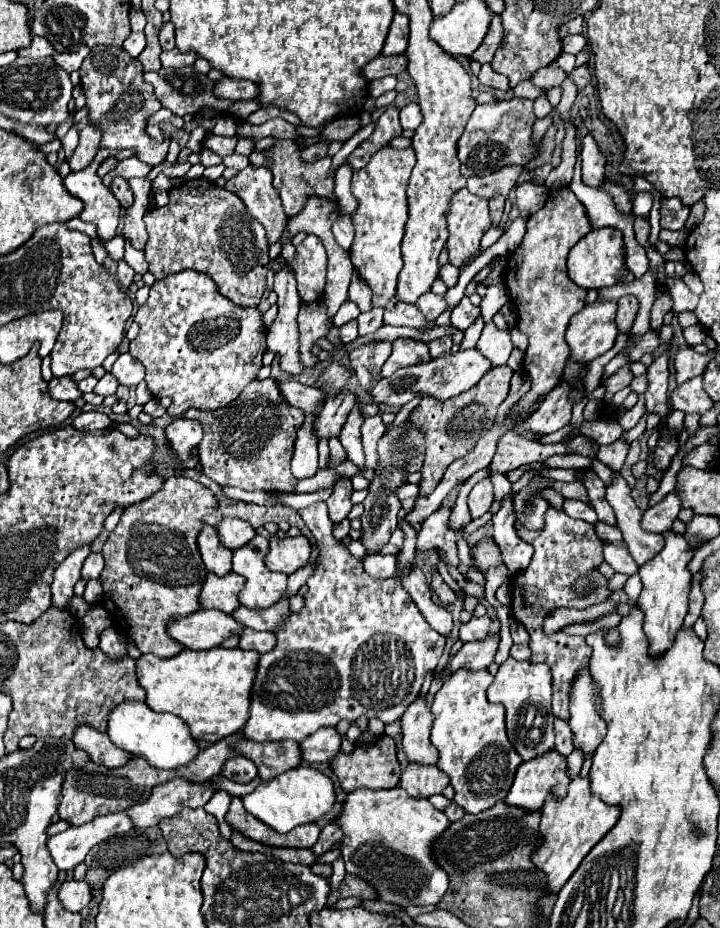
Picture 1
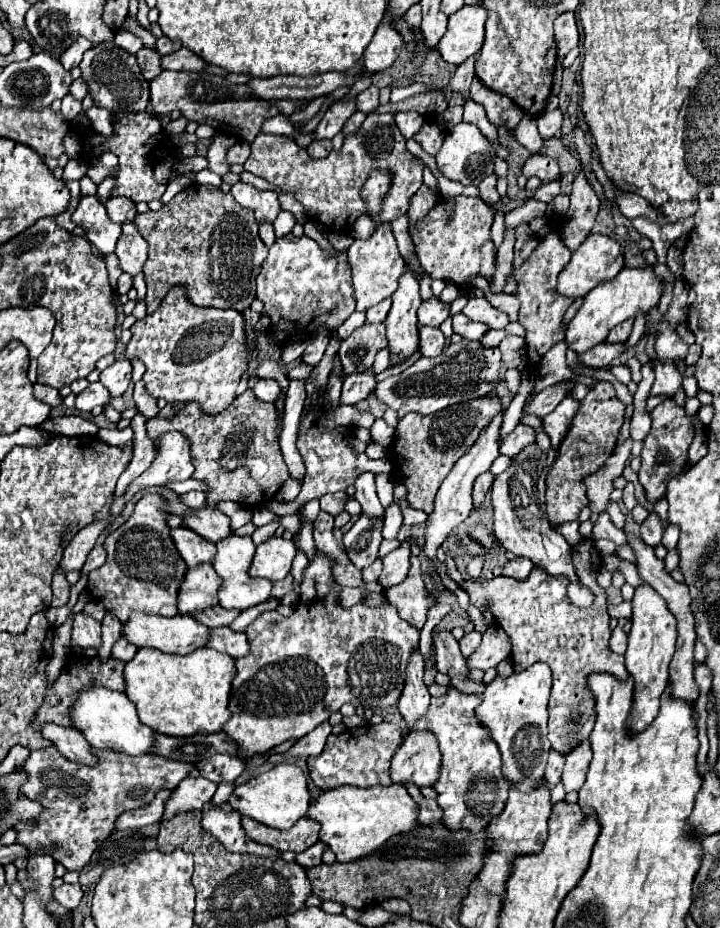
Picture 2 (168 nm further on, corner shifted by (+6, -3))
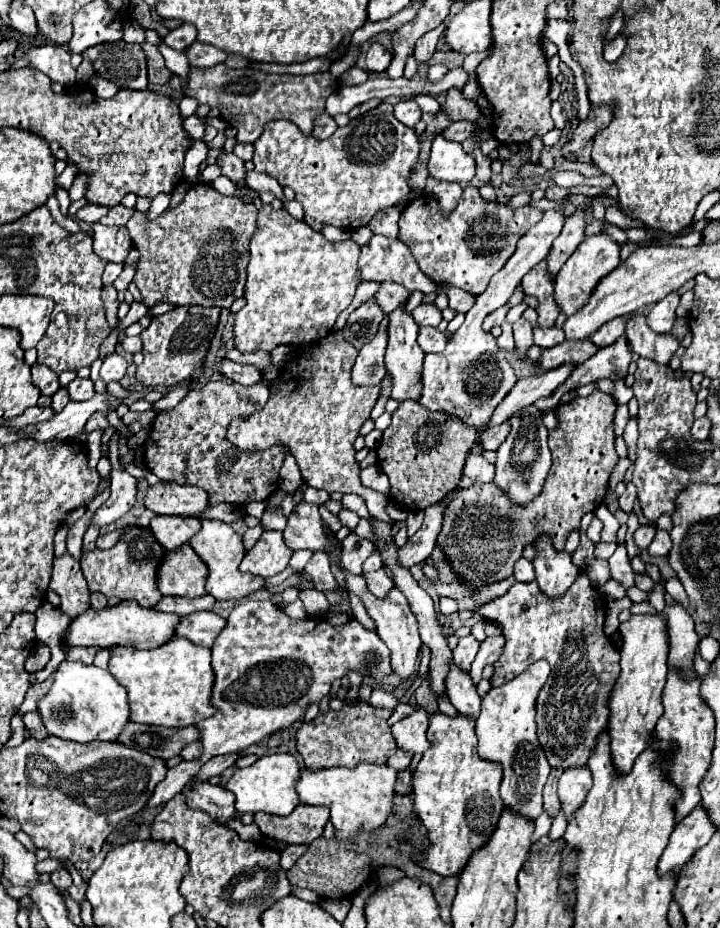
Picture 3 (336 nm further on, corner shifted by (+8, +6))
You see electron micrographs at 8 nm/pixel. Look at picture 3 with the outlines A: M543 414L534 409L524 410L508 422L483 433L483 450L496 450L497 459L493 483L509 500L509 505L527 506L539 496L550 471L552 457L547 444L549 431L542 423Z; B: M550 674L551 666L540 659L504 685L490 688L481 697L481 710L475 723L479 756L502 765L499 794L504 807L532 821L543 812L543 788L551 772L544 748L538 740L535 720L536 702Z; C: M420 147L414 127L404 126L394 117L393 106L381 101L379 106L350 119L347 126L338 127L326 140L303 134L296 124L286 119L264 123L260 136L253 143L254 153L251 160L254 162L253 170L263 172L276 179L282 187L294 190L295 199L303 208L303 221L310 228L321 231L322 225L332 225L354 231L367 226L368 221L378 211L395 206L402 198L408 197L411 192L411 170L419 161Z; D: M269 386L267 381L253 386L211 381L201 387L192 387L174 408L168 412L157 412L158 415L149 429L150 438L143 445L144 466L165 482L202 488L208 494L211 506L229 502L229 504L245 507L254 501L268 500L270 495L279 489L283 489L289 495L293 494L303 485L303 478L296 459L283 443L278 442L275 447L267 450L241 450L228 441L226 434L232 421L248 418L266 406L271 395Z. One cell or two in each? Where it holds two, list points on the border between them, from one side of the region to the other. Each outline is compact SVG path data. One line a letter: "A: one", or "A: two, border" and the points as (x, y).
A: two, border (508, 421), (510, 425), (509, 433), (497, 447), (497, 450)
B: one
C: one
D: two, border (275, 447), (278, 447), (283, 452), (283, 459), (278, 473), (279, 488)

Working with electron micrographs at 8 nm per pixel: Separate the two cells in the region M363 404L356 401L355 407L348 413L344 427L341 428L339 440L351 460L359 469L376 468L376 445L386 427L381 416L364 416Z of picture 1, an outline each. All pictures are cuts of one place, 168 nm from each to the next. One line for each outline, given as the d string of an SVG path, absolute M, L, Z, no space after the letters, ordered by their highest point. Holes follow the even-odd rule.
M356 401L355 407L351 408L351 412L348 413L347 420L344 427L341 428L339 436L339 440L348 454L348 460L351 460L359 469L366 467L361 441L361 426L367 416L362 413L362 407L363 404Z
M379 415L366 417L361 426L361 441L368 469L374 469L378 464L376 445L382 433L386 431L386 427Z

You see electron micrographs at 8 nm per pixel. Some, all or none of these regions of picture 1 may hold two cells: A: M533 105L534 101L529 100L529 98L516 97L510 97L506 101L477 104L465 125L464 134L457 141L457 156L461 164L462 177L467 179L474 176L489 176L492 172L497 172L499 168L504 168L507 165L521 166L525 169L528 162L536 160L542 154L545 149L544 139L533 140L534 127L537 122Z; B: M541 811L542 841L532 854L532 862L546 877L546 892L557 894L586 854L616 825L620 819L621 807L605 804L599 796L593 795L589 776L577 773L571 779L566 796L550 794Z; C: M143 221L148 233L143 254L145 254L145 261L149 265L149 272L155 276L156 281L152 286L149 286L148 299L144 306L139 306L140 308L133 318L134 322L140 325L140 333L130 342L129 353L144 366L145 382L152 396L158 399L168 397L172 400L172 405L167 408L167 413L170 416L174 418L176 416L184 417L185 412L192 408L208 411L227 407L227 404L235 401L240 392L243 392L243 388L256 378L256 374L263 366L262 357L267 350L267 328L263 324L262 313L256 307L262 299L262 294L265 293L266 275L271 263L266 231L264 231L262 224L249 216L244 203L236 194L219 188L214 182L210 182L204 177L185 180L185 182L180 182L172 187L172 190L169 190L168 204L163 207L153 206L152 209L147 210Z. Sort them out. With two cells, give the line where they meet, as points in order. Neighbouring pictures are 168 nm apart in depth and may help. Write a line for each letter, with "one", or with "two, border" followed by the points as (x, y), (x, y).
A: one
B: one
C: two, border (156, 281), (175, 271), (196, 269), (203, 271), (216, 288), (237, 305), (255, 307)

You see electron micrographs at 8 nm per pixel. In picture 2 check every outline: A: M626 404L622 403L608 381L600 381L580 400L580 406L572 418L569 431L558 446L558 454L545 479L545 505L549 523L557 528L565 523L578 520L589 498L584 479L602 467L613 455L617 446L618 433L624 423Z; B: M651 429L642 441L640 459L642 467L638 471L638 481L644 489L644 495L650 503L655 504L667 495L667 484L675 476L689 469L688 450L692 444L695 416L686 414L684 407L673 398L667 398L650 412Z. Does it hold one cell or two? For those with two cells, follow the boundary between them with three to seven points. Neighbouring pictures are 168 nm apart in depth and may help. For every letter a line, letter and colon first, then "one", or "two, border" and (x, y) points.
A: one
B: one

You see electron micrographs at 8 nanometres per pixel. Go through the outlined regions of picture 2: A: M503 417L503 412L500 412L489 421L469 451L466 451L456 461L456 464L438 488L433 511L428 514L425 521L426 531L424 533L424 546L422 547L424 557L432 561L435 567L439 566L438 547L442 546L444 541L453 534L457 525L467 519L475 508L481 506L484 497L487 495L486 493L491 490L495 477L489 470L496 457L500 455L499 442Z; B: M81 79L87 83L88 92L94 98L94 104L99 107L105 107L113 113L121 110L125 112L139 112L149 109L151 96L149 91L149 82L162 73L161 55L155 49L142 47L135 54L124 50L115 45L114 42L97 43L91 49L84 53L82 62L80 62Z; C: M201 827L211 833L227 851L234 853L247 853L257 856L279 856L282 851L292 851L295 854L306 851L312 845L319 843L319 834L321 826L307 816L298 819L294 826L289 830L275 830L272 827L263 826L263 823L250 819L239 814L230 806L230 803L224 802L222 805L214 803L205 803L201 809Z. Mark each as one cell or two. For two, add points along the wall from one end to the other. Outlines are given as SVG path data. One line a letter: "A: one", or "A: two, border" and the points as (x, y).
A: two, border (488, 470), (482, 472), (472, 483), (472, 503), (476, 507)
B: two, border (135, 54), (141, 74), (149, 81)
C: two, border (243, 816), (241, 818), (241, 826), (248, 836), (256, 842), (272, 846), (280, 852)

